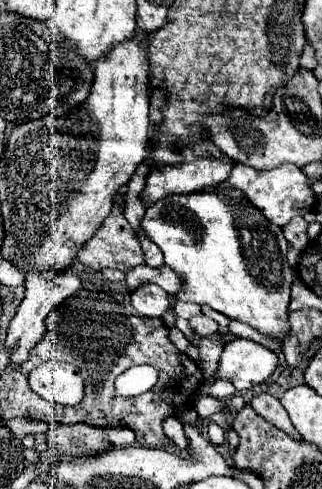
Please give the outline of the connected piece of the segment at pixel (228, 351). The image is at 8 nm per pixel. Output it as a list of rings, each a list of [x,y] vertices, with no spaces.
[[[232,340],[226,342],[220,368],[214,378],[230,380],[238,392],[250,390],[256,384],[262,384],[278,366],[278,356],[262,344],[252,340]]]

